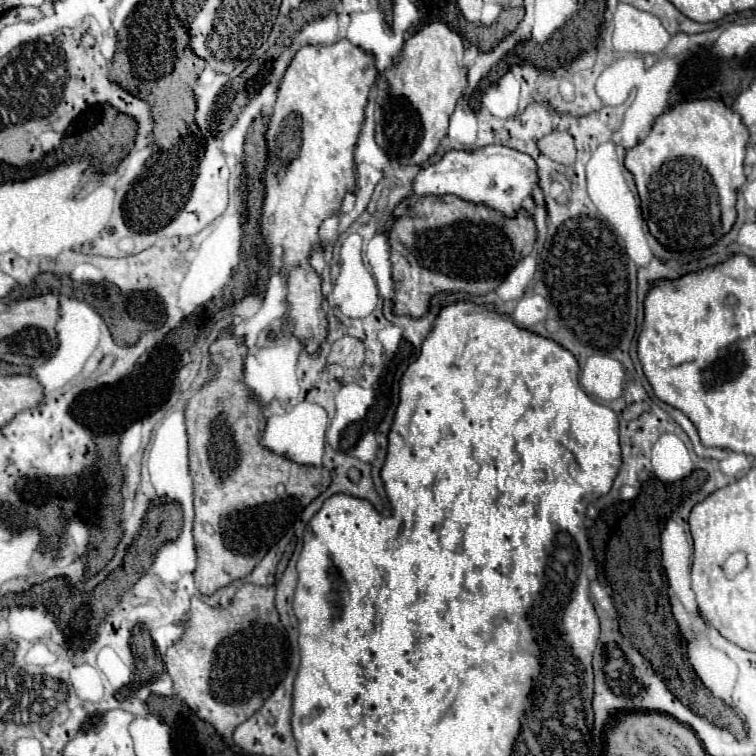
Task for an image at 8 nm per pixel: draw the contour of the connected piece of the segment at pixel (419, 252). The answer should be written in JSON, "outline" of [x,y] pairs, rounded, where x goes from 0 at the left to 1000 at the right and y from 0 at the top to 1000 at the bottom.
{"outline":[[[563,258],[553,261],[550,269],[540,271],[537,287],[521,295],[519,306],[513,308],[513,321],[521,369],[519,414],[556,422],[563,417],[566,398],[574,388],[611,385],[624,390],[640,390],[656,382],[675,361],[675,356],[704,332],[709,321],[709,298],[696,276],[685,276],[680,287],[669,287],[651,274],[622,269],[616,263],[608,263],[606,258]]]}

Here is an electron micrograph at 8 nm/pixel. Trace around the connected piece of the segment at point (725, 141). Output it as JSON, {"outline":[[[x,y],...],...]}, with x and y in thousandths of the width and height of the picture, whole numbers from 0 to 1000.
{"outline":[[[915,131],[884,139],[860,176],[828,200],[825,218],[836,226],[860,308],[894,332],[942,324],[974,292],[974,253],[984,242],[981,213],[989,168],[952,131]]]}

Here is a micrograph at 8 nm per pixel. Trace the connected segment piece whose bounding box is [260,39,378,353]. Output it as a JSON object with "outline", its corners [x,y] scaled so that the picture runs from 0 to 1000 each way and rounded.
{"outline":[[[450,52],[439,60],[423,62],[399,62],[389,73],[378,99],[370,110],[368,131],[362,136],[362,147],[354,165],[354,218],[349,229],[352,245],[352,263],[349,263],[349,282],[347,282],[347,313],[354,327],[373,324],[373,356],[381,358],[381,398],[386,401],[384,422],[392,430],[389,443],[405,454],[407,440],[415,440],[415,451],[405,454],[407,467],[418,467],[421,456],[431,446],[431,419],[426,411],[429,393],[423,388],[423,366],[405,351],[407,332],[415,321],[421,321],[421,300],[434,287],[442,284],[450,274],[450,263],[460,250],[468,250],[468,192],[474,176],[481,163],[481,142],[489,126],[489,118],[500,102],[497,75],[492,70],[479,67],[460,52]]]}

